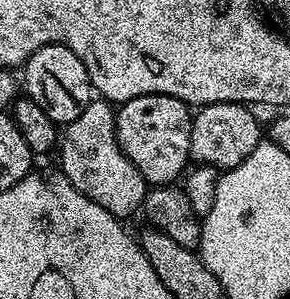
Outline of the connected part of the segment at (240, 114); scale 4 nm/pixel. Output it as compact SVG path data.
M212 103L201 106L193 114L190 123L190 155L197 164L211 165L213 169L225 171L244 163L252 151L264 139L264 129L258 126L258 117L249 104Z

